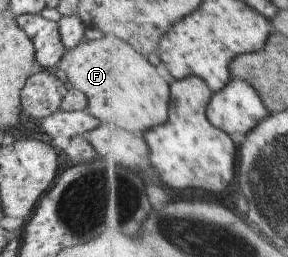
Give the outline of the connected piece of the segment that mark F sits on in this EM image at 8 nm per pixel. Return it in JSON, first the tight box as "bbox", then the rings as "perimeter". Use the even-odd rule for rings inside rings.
{"bbox":[54,34,169,131],"perimeter":[[[88,34],[77,47],[59,57],[54,70],[58,69],[63,71],[70,89],[85,95],[85,112],[97,119],[98,125],[117,125],[129,131],[143,131],[169,121],[169,83],[161,79],[157,67],[151,65],[146,55],[123,41],[123,37]]]}

